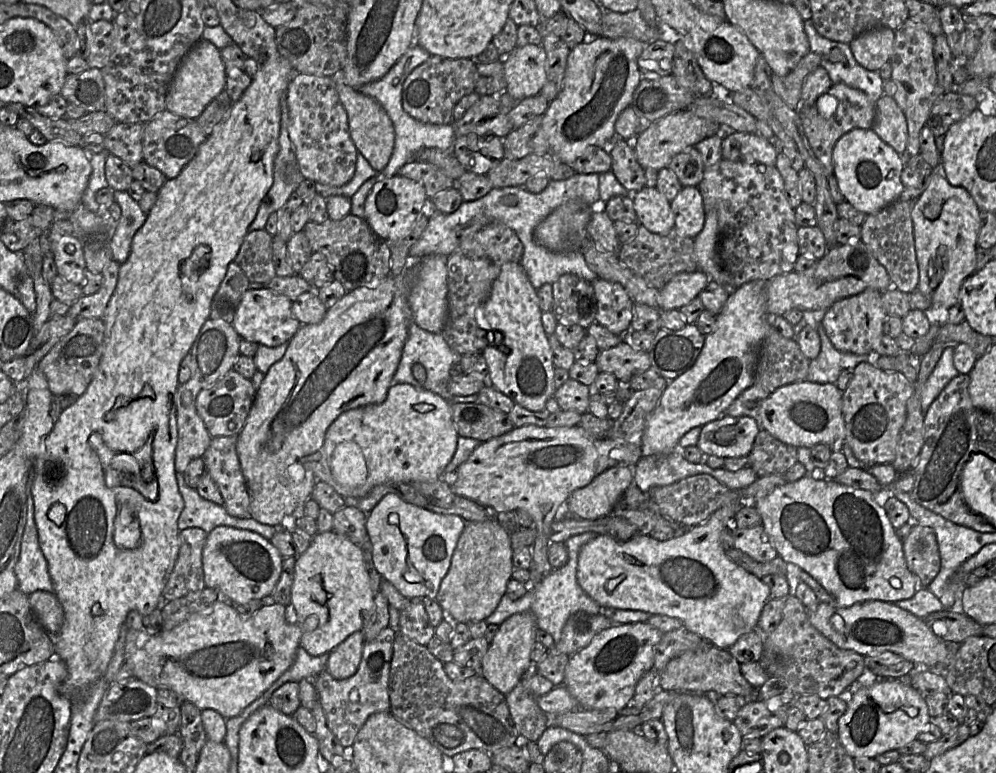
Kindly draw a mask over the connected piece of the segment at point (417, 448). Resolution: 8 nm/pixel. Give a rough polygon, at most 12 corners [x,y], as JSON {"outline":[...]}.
{"outline":[[410,384],[328,428],[316,481],[347,501],[435,482],[452,405]]}

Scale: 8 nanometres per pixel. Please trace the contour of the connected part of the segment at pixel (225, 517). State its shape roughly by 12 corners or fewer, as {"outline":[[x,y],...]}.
{"outline":[[176,472],[184,508],[180,531],[219,526],[258,533],[271,540],[277,528],[252,518],[231,516],[223,505],[205,500]]}

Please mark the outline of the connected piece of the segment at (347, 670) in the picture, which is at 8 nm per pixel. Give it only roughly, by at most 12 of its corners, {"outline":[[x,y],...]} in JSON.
{"outline":[[358,630],[329,653],[328,673],[353,676],[360,664],[364,634]]}

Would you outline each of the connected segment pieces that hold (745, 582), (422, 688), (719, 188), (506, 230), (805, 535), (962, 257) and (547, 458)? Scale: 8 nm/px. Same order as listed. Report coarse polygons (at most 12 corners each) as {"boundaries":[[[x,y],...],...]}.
{"boundaries":[[[743,498],[668,541],[598,534],[577,582],[602,608],[682,621],[720,649],[770,588],[727,557]],[[397,633],[390,712],[452,757],[520,742],[505,695]],[[722,158],[716,211],[731,292],[794,270],[795,210],[776,166]],[[503,223],[447,257],[442,336],[461,356],[489,346],[480,315],[504,264],[523,244]],[[822,476],[752,504],[842,608],[913,597],[881,499]],[[935,169],[912,204],[932,325],[975,273],[980,210]],[[526,425],[477,446],[451,490],[522,510],[537,538],[527,590],[570,495],[615,466],[623,440]]]}

